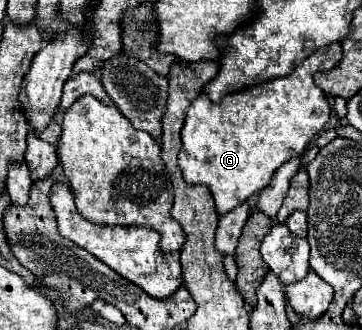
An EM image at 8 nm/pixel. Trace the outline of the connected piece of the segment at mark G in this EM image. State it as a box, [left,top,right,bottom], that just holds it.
[178,42,342,214]

